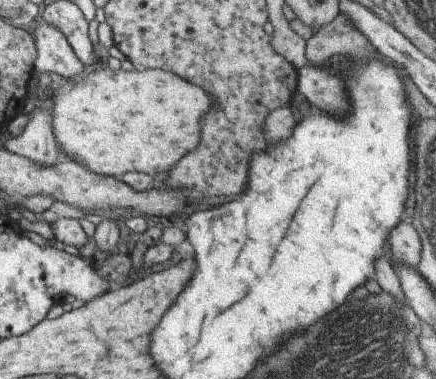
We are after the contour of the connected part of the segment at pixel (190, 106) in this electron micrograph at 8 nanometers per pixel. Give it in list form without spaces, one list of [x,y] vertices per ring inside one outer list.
[[[105,65],[101,68],[98,67],[97,70],[92,70],[90,74],[86,74],[83,78],[70,81],[65,87],[55,90],[52,98],[54,98],[54,106],[52,106],[52,130],[54,130],[56,142],[58,142],[59,150],[64,154],[64,157],[72,160],[74,163],[86,166],[90,172],[104,174],[104,176],[118,177],[119,179],[123,174],[134,171],[152,176],[154,174],[162,176],[166,172],[170,172],[188,152],[196,150],[196,146],[202,142],[202,138],[200,138],[202,136],[200,120],[202,120],[202,116],[206,116],[216,106],[216,98],[208,90],[202,90],[200,86],[194,86],[187,79],[178,78],[176,74],[172,74],[168,70],[125,71],[123,69],[110,69]]]

